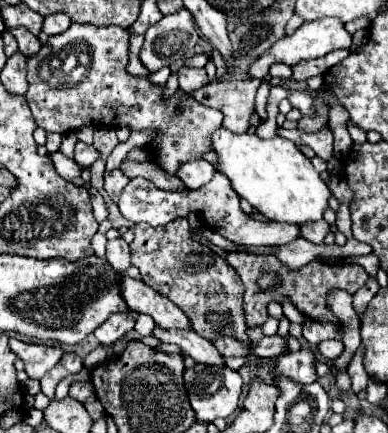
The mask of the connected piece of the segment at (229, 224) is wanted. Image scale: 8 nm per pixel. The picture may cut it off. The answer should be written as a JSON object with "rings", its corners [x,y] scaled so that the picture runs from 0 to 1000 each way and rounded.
{"rings":[[[557,402],[531,430],[510,439],[479,434],[479,439],[454,439],[454,443],[412,439],[376,411],[340,411],[320,448],[309,448],[304,480],[314,499],[330,503],[335,513],[345,517],[376,513],[392,522],[423,522],[454,503],[485,503],[490,494],[505,494],[526,513],[526,522],[567,536],[577,550],[619,568],[732,568],[773,545],[773,531],[763,517],[711,517],[711,513],[680,517],[629,494],[619,480],[613,453],[603,453],[593,416],[572,402]]]}

